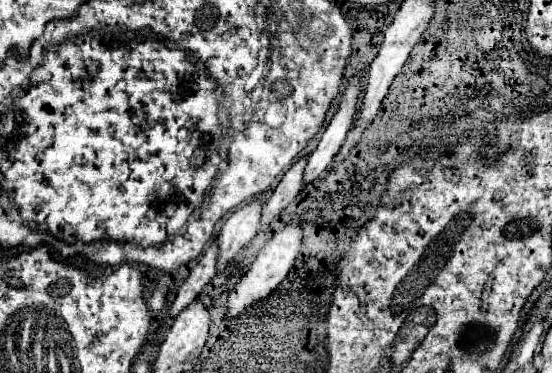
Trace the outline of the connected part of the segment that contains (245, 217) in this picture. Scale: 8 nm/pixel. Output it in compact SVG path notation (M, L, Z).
M254 199L242 207L238 207L220 229L218 235L218 263L216 273L224 273L230 261L240 253L240 249L256 235L258 231L258 215L262 211L262 199Z

